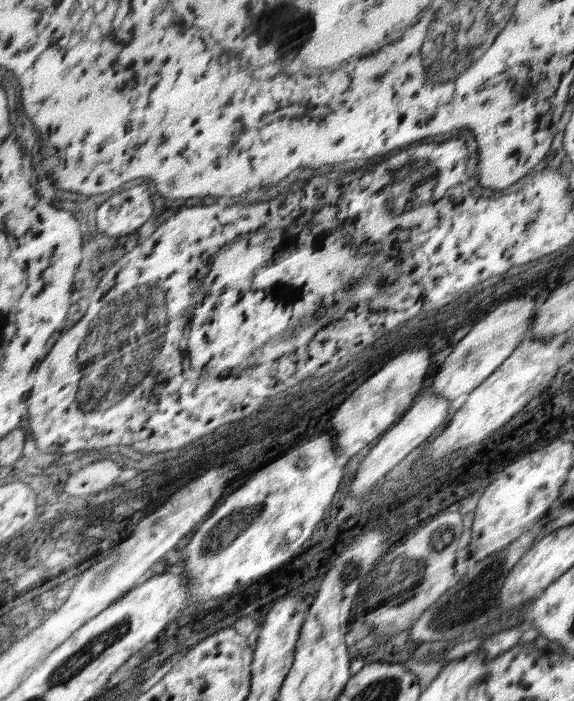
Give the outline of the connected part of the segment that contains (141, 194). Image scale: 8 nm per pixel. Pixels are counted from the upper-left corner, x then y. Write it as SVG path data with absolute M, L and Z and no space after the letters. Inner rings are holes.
M134 186L112 196L98 210L100 230L108 236L128 236L152 216L152 200L146 186Z

